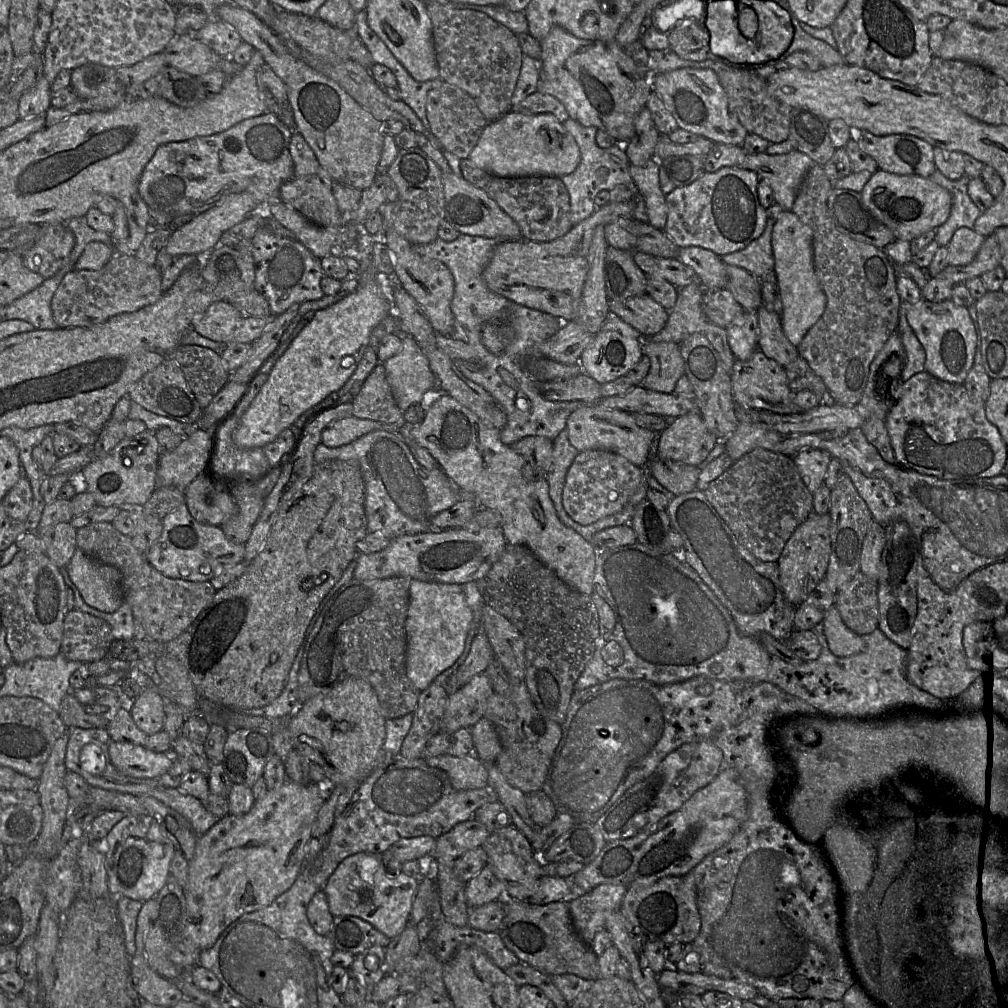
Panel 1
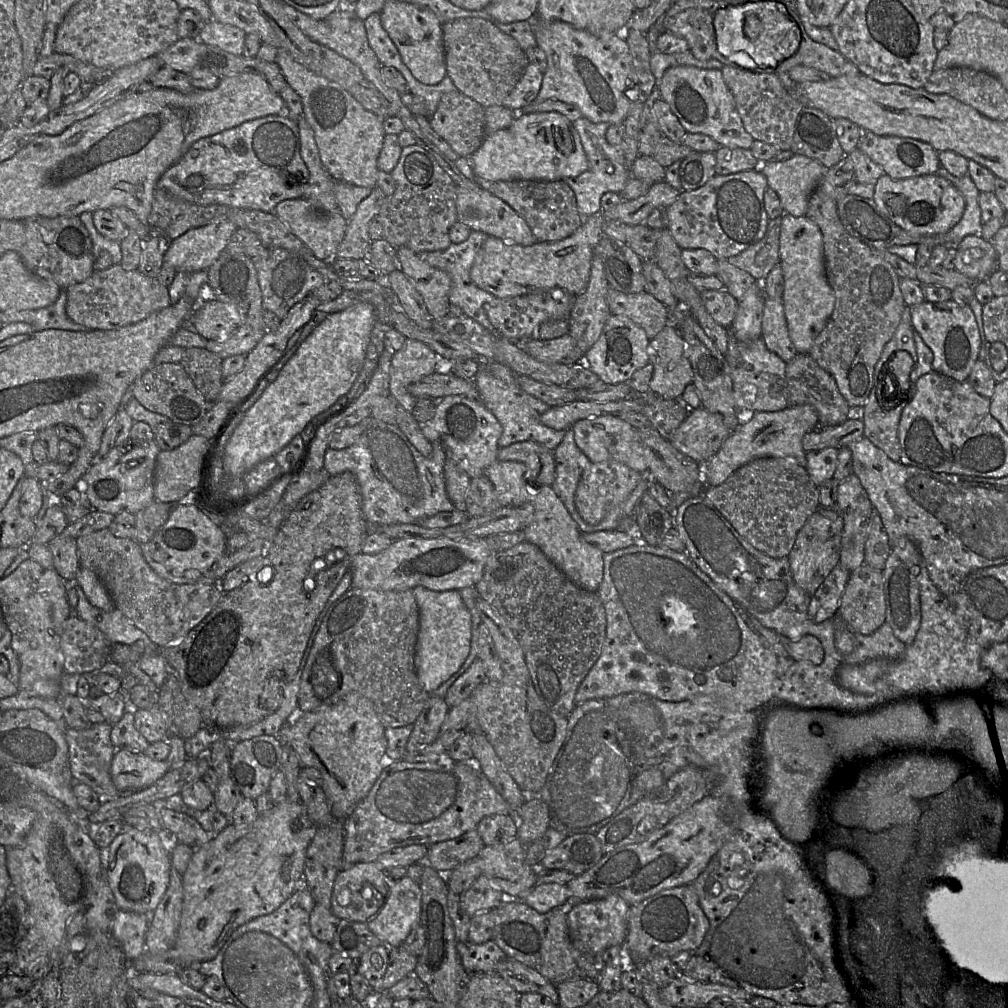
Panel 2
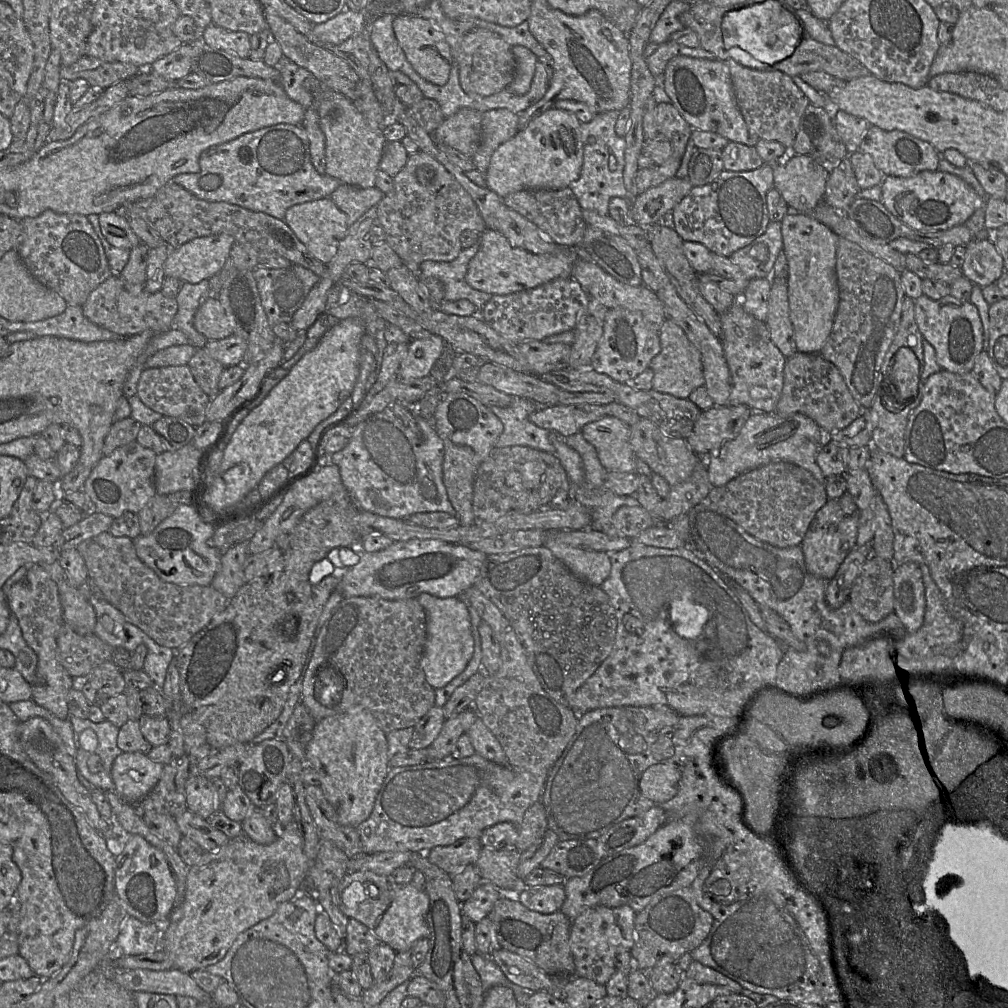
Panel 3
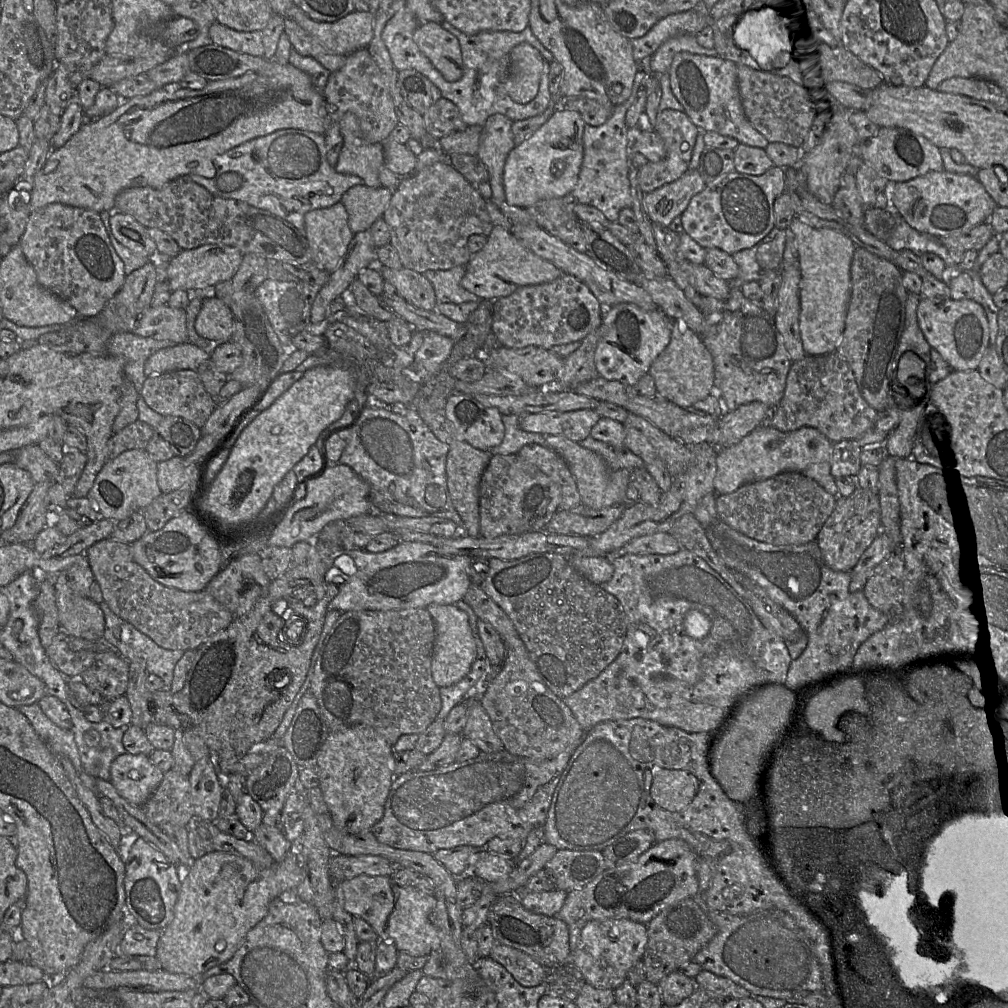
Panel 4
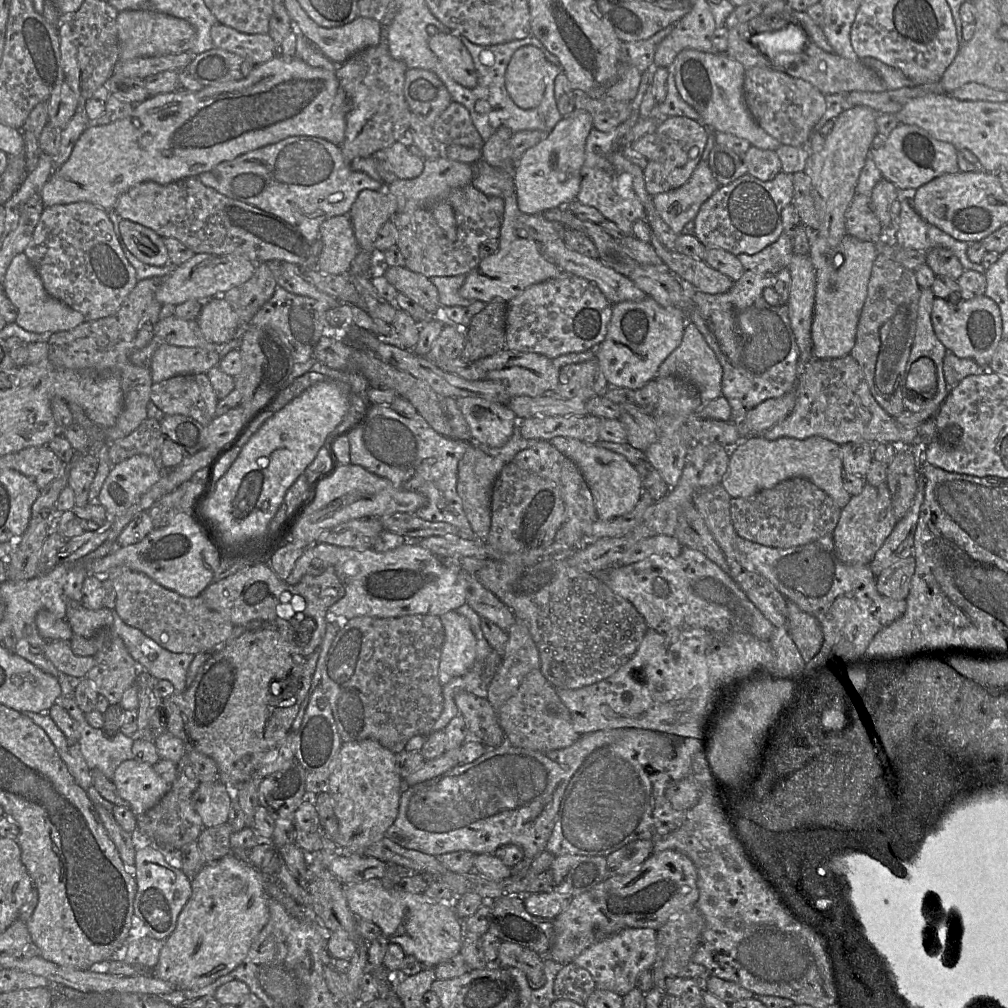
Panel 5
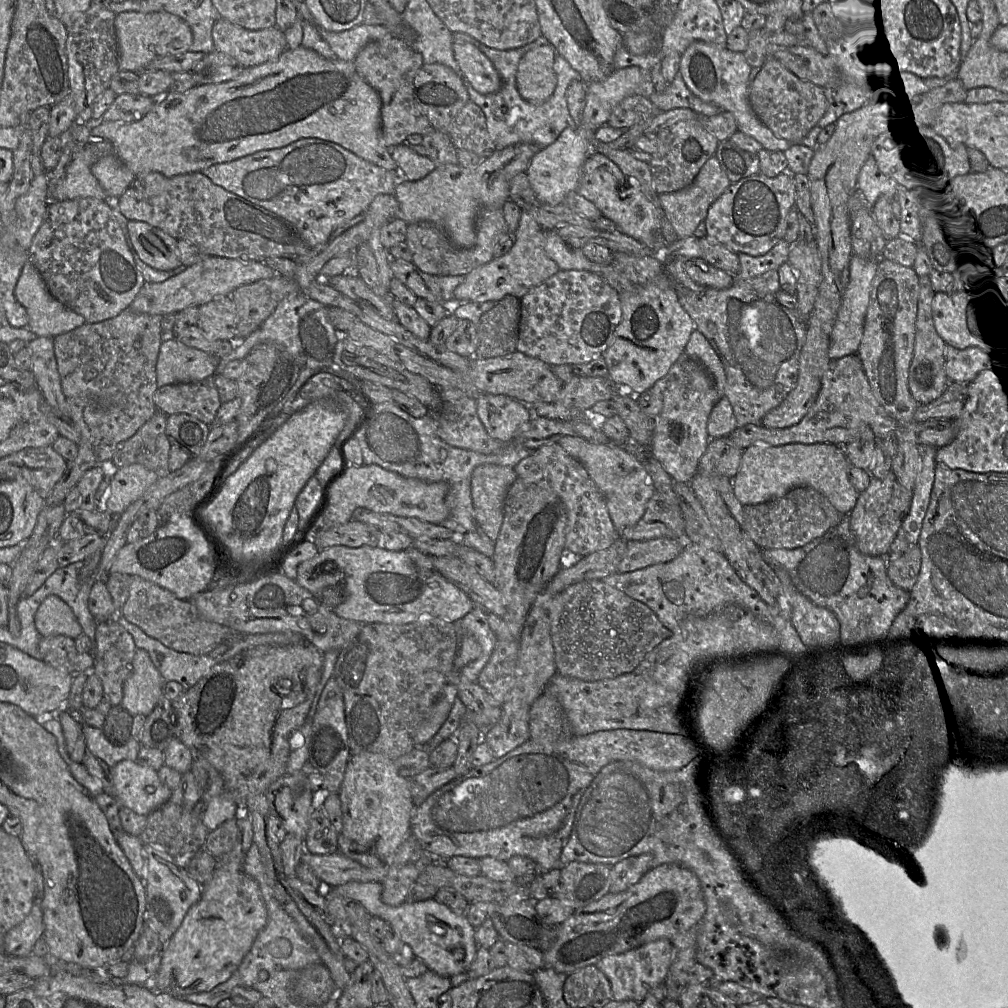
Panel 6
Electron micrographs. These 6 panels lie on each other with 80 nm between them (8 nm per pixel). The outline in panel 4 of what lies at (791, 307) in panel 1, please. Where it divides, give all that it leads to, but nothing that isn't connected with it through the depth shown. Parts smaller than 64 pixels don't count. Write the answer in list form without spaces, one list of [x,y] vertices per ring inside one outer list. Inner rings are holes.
[[[795,216],[789,227],[795,237],[800,282],[800,333],[807,355],[835,353],[841,340],[851,297],[850,268],[857,246],[844,234],[829,229],[815,228]]]

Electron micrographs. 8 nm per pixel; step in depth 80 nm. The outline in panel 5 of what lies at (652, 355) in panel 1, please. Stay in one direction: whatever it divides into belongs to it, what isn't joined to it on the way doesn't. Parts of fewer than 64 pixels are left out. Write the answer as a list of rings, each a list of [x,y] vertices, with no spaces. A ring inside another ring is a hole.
[[[692,322],[687,323],[680,345],[660,365],[656,379],[669,376],[675,376],[696,386],[703,403],[722,396],[723,368],[714,351]]]

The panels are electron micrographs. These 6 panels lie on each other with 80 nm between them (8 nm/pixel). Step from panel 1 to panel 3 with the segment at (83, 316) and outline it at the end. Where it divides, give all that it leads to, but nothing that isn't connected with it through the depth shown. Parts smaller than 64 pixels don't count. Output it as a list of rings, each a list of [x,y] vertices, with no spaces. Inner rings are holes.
[[[113,273],[88,296],[82,305],[83,315],[94,324],[121,337],[129,337],[149,330],[156,334],[173,328],[178,312],[175,298],[165,296],[162,291],[150,293],[141,285],[125,284],[119,274]]]

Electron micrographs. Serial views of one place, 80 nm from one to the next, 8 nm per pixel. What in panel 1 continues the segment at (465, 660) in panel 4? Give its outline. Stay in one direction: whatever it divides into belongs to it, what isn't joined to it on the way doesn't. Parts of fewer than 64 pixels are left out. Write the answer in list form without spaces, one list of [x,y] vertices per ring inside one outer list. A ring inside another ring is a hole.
[[[411,579],[410,602],[405,629],[407,634],[406,673],[413,685],[423,691],[462,655],[473,619],[463,587]]]

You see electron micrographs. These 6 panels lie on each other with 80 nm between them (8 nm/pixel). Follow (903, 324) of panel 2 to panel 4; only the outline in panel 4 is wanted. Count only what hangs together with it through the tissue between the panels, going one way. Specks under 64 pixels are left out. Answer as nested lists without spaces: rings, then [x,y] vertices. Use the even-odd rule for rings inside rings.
[[[908,293],[905,304],[905,325],[899,341],[899,346],[892,361],[899,361],[906,351],[916,353],[926,364],[928,374],[933,370],[930,350],[931,346],[925,339],[917,320],[917,307],[921,296]]]

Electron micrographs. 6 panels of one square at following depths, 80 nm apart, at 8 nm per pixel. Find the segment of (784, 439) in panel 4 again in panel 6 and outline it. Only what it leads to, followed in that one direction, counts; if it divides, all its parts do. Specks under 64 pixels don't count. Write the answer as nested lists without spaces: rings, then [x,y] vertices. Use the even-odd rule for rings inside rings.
[[[832,444],[752,445],[743,452],[739,470],[732,479],[733,490],[742,505],[755,505],[780,498],[795,487],[807,486],[820,492],[842,515],[848,516],[855,507],[859,496],[849,480],[850,467],[843,449]]]

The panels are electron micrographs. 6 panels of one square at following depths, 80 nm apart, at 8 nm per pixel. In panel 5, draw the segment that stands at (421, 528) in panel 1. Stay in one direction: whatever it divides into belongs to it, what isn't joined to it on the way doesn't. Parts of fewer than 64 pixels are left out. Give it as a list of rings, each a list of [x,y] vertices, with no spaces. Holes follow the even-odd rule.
[[[375,405],[368,414],[366,420],[348,436],[348,440],[350,444],[349,464],[361,466],[371,473],[374,473],[380,477],[388,479],[397,488],[401,488],[408,491],[414,491],[420,493],[425,497],[426,504],[422,508],[418,509],[415,513],[413,513],[414,516],[430,522],[449,523],[458,529],[458,534],[457,534],[458,537],[463,539],[481,540],[476,538],[463,510],[462,500],[457,493],[458,464],[459,461],[462,459],[463,455],[465,454],[466,449],[469,447],[469,442],[463,440],[455,440],[450,437],[442,436],[439,433],[437,433],[421,415],[417,414],[412,418],[407,418],[397,413],[389,405]]]

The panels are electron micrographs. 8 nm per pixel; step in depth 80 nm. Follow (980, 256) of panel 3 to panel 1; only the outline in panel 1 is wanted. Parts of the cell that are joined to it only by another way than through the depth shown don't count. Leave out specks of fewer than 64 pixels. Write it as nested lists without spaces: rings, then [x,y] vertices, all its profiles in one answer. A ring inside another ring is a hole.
[[[958,229],[947,245],[950,266],[964,266],[971,263],[985,238],[985,236],[978,234],[973,229]]]

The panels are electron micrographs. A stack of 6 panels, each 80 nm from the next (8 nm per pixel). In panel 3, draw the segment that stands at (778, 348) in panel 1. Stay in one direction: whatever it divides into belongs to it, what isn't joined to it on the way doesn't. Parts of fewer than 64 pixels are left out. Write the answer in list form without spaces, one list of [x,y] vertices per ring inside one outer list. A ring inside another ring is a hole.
[[[785,278],[771,280],[772,288],[765,322],[773,343],[788,359],[798,352],[794,327],[790,318],[788,283]]]

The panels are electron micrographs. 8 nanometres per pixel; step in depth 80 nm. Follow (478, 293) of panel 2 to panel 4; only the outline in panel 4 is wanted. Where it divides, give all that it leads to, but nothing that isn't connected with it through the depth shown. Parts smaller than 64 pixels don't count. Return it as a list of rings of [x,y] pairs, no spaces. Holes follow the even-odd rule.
[[[460,265],[449,270],[428,270],[423,275],[433,285],[437,303],[482,302],[483,299],[462,287],[465,273],[466,266]]]

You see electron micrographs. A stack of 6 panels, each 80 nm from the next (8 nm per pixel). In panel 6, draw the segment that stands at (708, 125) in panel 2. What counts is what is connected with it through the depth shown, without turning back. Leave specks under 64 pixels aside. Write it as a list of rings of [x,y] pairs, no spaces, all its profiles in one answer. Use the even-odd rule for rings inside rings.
[[[695,41],[681,55],[679,73],[689,90],[701,100],[721,107],[730,112],[737,123],[738,131],[749,135],[767,150],[785,151],[793,144],[776,137],[754,113],[749,102],[751,65],[742,52],[733,52],[725,46],[704,41]]]

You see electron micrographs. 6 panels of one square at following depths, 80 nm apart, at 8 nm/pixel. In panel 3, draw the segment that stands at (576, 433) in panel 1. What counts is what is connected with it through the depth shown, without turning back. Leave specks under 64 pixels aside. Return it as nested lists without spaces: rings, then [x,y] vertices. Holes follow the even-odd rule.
[[[605,415],[586,424],[581,434],[592,444],[607,471],[634,472],[636,454],[629,443],[630,426],[620,419]]]

